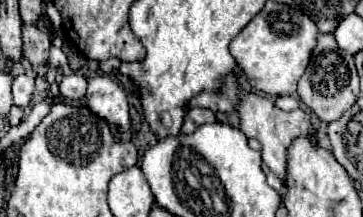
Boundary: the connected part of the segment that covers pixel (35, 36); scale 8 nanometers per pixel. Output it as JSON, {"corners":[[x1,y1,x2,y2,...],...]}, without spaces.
{"corners":[[24,25,22,39,24,39,24,57,32,65,46,63,48,49,52,45,52,37,48,35,48,31,40,31,36,25]]}

